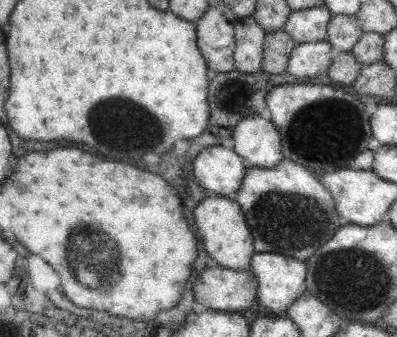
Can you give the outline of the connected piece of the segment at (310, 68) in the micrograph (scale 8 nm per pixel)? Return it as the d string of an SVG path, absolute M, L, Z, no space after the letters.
M328 41L305 42L296 44L289 54L286 72L296 78L312 78L326 74L334 49Z

